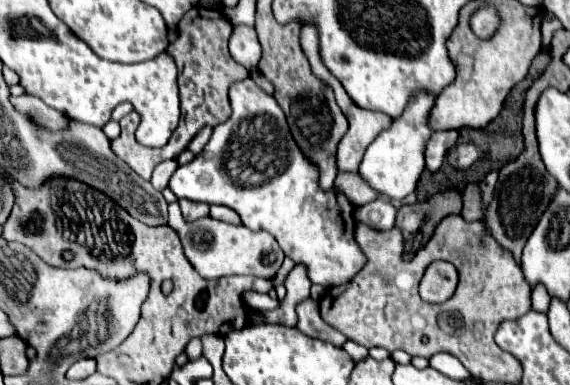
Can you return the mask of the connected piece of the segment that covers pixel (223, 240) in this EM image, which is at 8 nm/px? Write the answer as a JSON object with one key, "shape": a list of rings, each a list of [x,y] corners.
{"shape":[[[170,203],[168,211],[170,211],[168,225],[176,229],[176,233],[180,235],[184,255],[196,257],[196,261],[190,263],[202,279],[210,281],[230,275],[254,275],[262,279],[272,279],[284,261],[284,253],[270,233],[250,231],[244,225],[230,225],[224,221],[216,221],[212,217],[202,217],[200,221],[186,221],[180,213],[178,203]]]}

